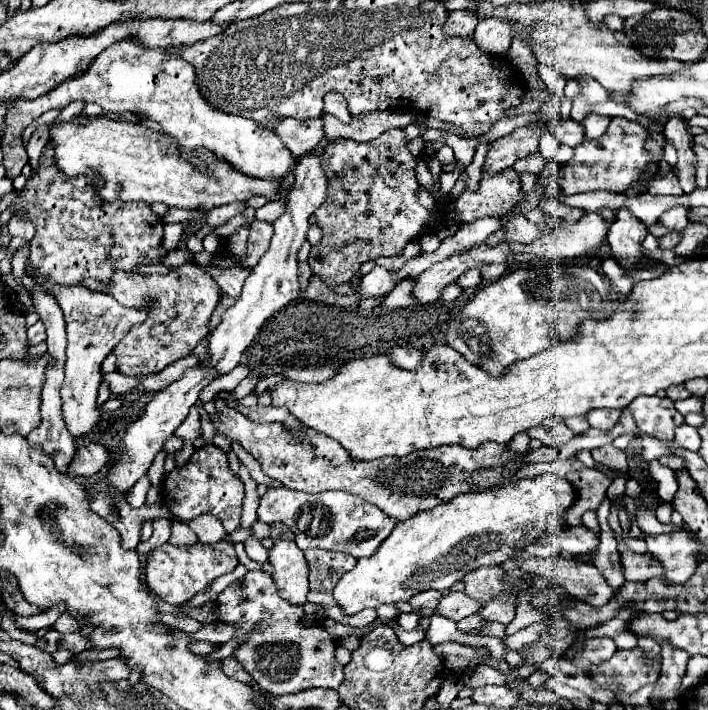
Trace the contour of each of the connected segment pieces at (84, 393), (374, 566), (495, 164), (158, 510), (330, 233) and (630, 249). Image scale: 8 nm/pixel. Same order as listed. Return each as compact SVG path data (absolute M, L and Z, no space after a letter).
M32 275L32 279L44 285L60 303L66 319L68 347L66 347L66 379L62 385L62 401L64 401L64 421L74 437L82 437L92 431L92 427L100 421L100 411L96 407L98 387L102 383L102 361L114 349L114 345L126 337L126 333L146 321L148 309L154 305L152 299L144 301L138 309L122 307L114 297L92 291L86 287L60 287L54 281Z
M542 473L536 477L522 479L518 483L510 483L506 487L492 487L488 491L460 493L452 501L438 505L432 511L420 511L408 521L398 523L396 529L384 541L384 545L380 545L380 549L372 557L358 559L356 567L344 573L344 577L334 587L332 595L338 601L338 605L346 611L346 615L354 615L366 607L408 601L412 595L426 589L448 591L470 571L482 565L500 565L508 561L516 551L522 551L528 545L534 545L538 539L564 529L564 513L572 507L576 499L578 493L574 485L568 479L562 479L554 473Z
M538 122L534 127L518 127L510 135L490 143L484 165L482 165L482 173L498 175L504 169L512 167L518 159L528 157L530 153L536 153L538 139L545 130L545 124Z
M100 493L96 501L90 501L90 509L118 529L122 539L120 545L124 549L134 549L140 543L140 529L146 521L154 521L158 517L180 521L162 503L142 505L140 509L134 509L126 503L124 497L104 497L104 493Z
M388 129L378 139L366 143L356 143L350 139L336 140L329 142L325 149L328 149L328 155L324 159L328 193L326 201L314 213L316 223L322 229L322 239L310 249L308 263L312 267L312 273L332 287L350 281L358 267L370 259L376 259L380 255L400 255L412 239L418 239L426 231L426 227L432 225L432 215L418 203L418 181L414 173L418 159L410 153L408 139L402 129Z
M626 207L616 211L616 223L610 227L608 231L608 243L612 247L614 259L624 267L624 269L632 269L636 265L640 265L640 243L644 241L644 237L648 235L646 225L632 215Z

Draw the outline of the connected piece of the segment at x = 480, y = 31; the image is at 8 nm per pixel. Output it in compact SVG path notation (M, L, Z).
M490 17L488 21L480 21L474 31L474 43L488 55L504 55L510 49L510 29L508 21L496 21Z

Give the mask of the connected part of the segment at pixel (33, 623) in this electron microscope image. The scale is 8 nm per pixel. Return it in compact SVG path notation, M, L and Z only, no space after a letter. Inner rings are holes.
M56 605L52 607L50 611L42 611L38 615L32 615L32 617L18 617L12 613L12 619L20 625L20 627L26 627L26 629L44 629L44 627L50 627L56 623L56 619L62 615L62 607Z

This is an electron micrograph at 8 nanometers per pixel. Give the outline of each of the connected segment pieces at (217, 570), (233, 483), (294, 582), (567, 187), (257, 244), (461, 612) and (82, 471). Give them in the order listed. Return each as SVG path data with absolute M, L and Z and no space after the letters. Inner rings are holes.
M216 543L216 545L192 545L192 547L174 547L162 545L148 555L148 569L146 579L152 591L158 597L172 605L182 605L192 599L198 591L204 591L216 577L230 573L238 565L236 551L230 543Z
M214 445L196 451L182 469L168 473L164 477L164 491L160 495L160 501L184 523L202 513L212 513L214 517L220 517L227 534L232 534L240 527L242 499L244 499L244 483L230 471L226 453Z
M282 523L270 527L274 547L268 551L268 561L274 567L272 579L282 599L292 605L304 605L308 599L308 563L304 553L294 543L292 531Z
M614 117L602 136L578 145L574 149L572 161L564 169L560 169L558 183L562 187L562 195L588 191L625 193L638 180L640 169L644 169L644 165L650 162L650 152L644 149L646 139L646 127L640 127L640 123L636 121Z
M258 219L250 223L250 237L248 237L248 245L246 245L246 255L242 257L242 263L246 267L254 267L260 261L260 257L268 251L272 235L274 235L272 223L258 221Z
M446 593L440 603L432 609L434 615L442 615L454 621L460 621L472 613L478 611L476 601L472 601L470 597L466 597L464 593Z
M90 443L76 451L68 469L70 473L76 473L80 477L94 477L108 465L108 461L110 461L108 449L104 449L98 443Z

